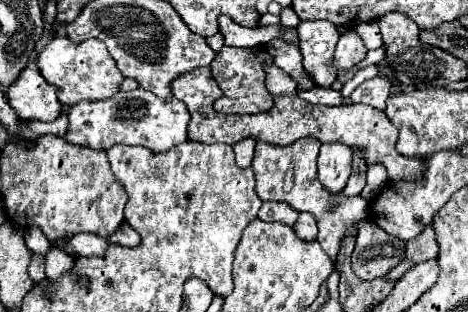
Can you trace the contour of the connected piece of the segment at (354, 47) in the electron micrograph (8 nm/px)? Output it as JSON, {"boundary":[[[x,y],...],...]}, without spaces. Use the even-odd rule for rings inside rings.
{"boundary":[[[347,30],[341,34],[337,48],[335,48],[335,68],[337,72],[343,72],[351,66],[355,66],[357,62],[361,62],[367,54],[367,48],[363,44],[363,40],[355,34],[355,30]]]}

